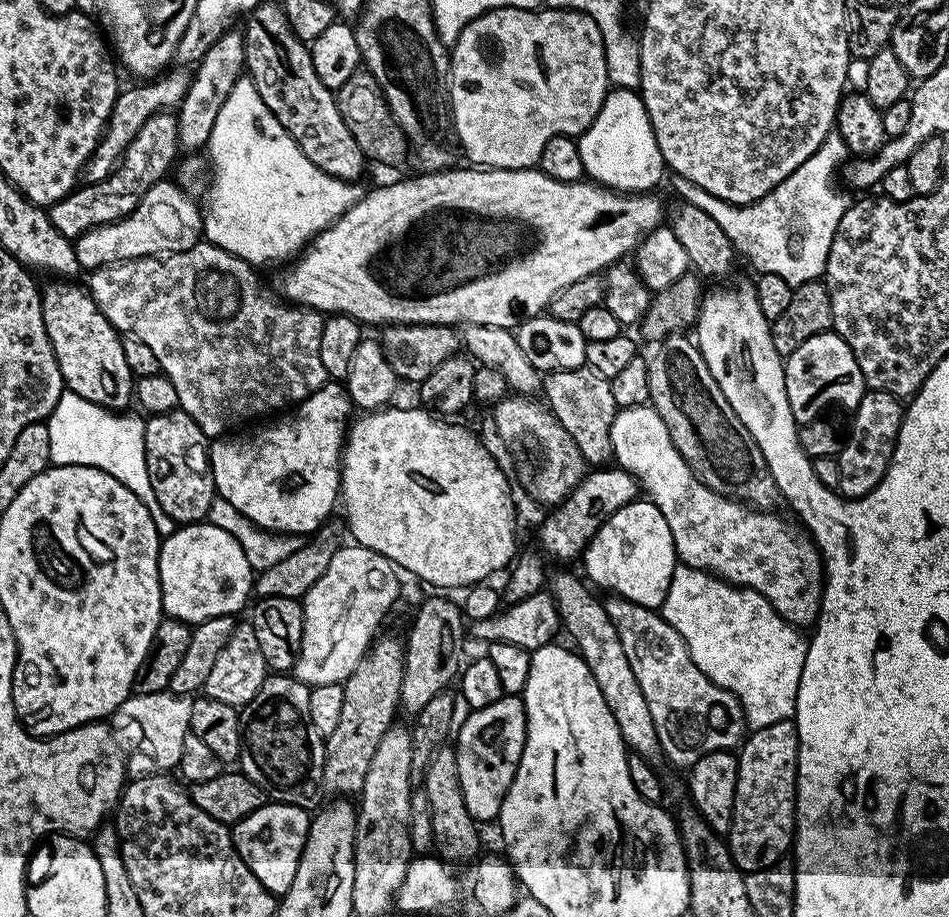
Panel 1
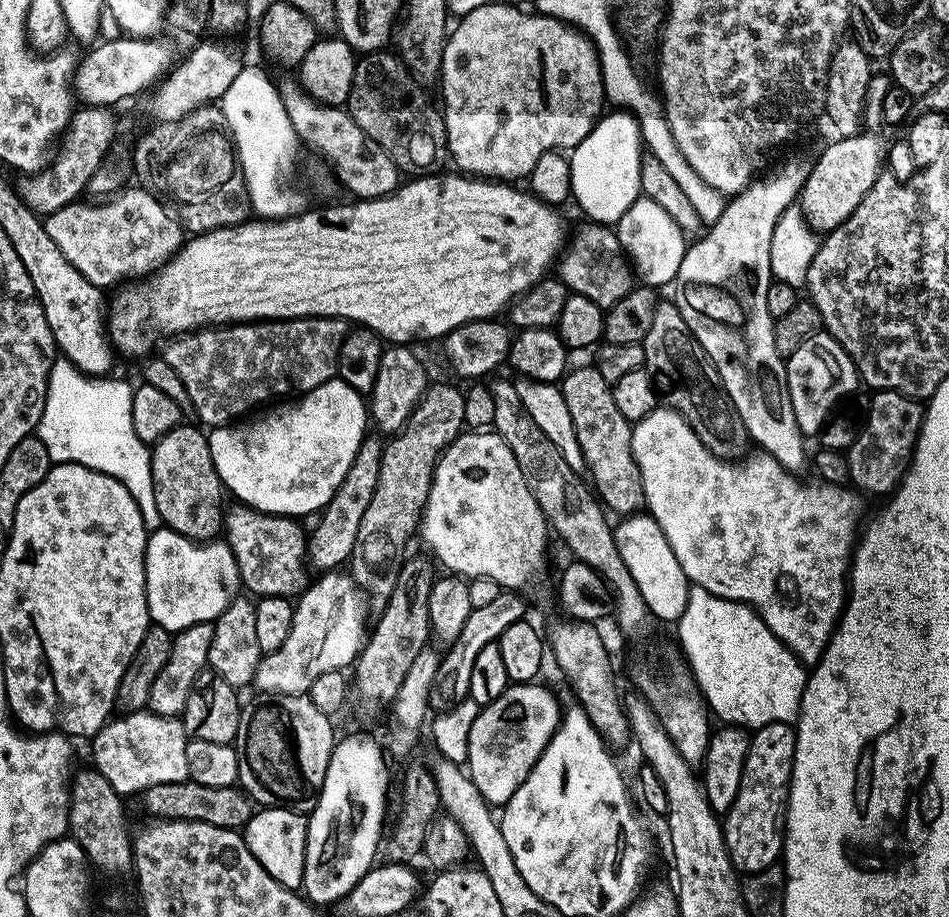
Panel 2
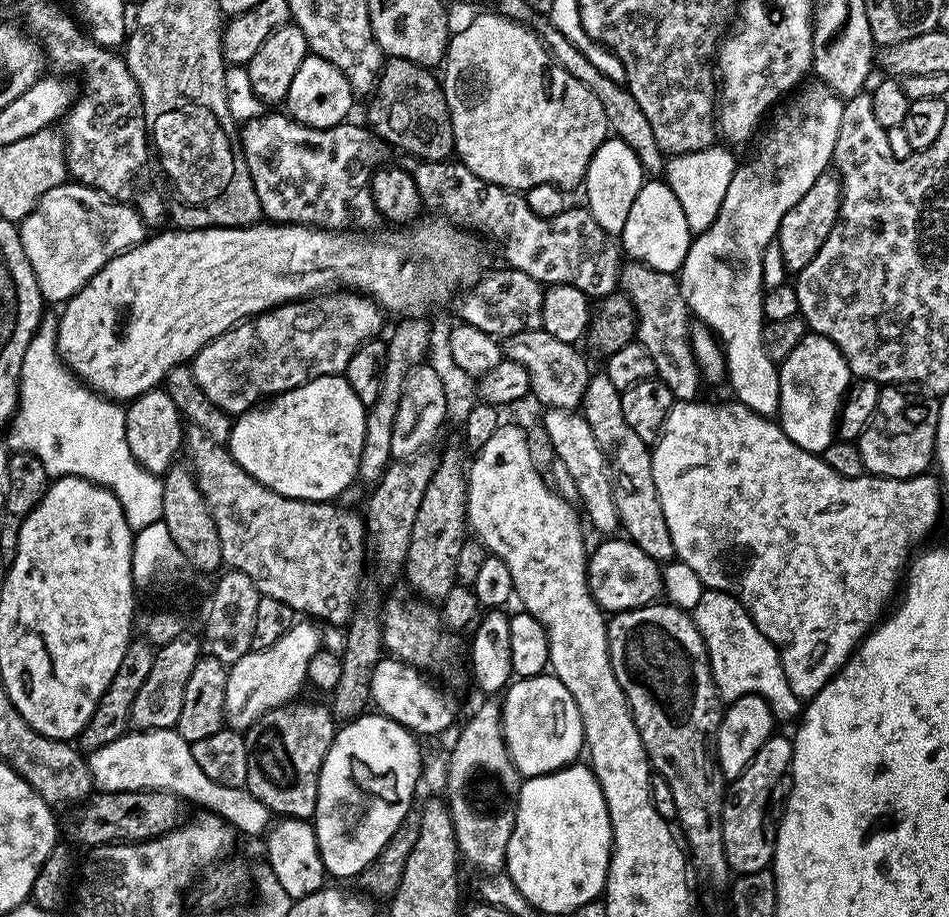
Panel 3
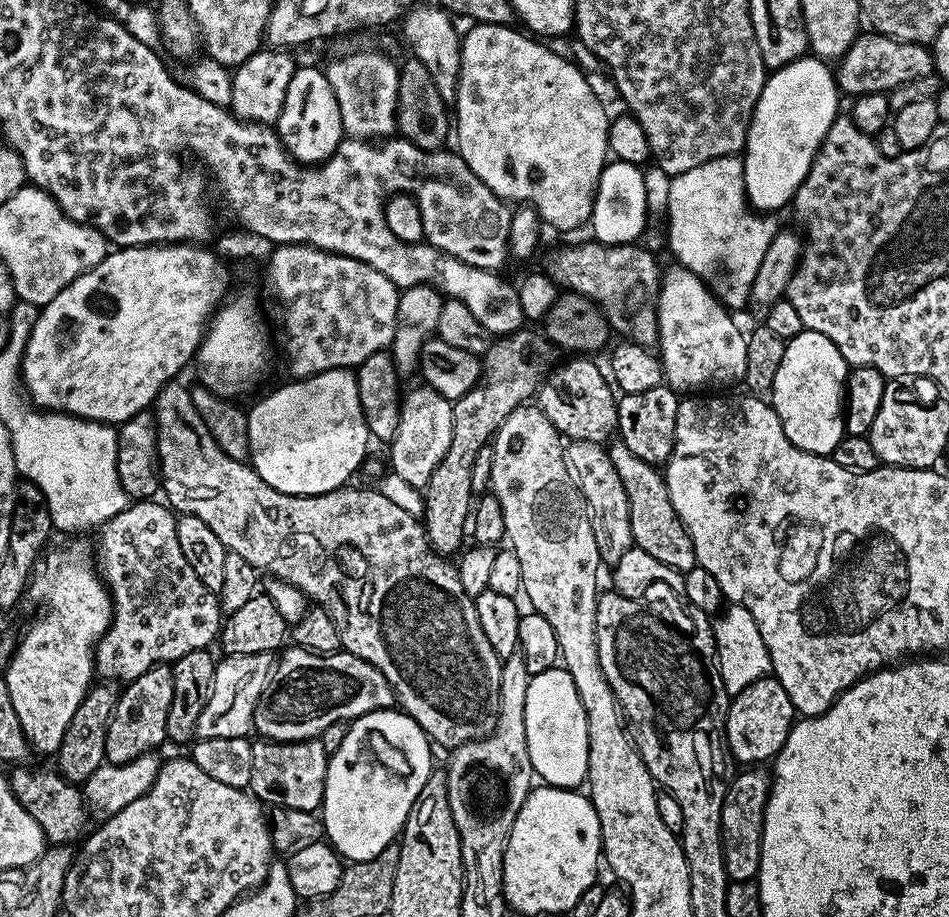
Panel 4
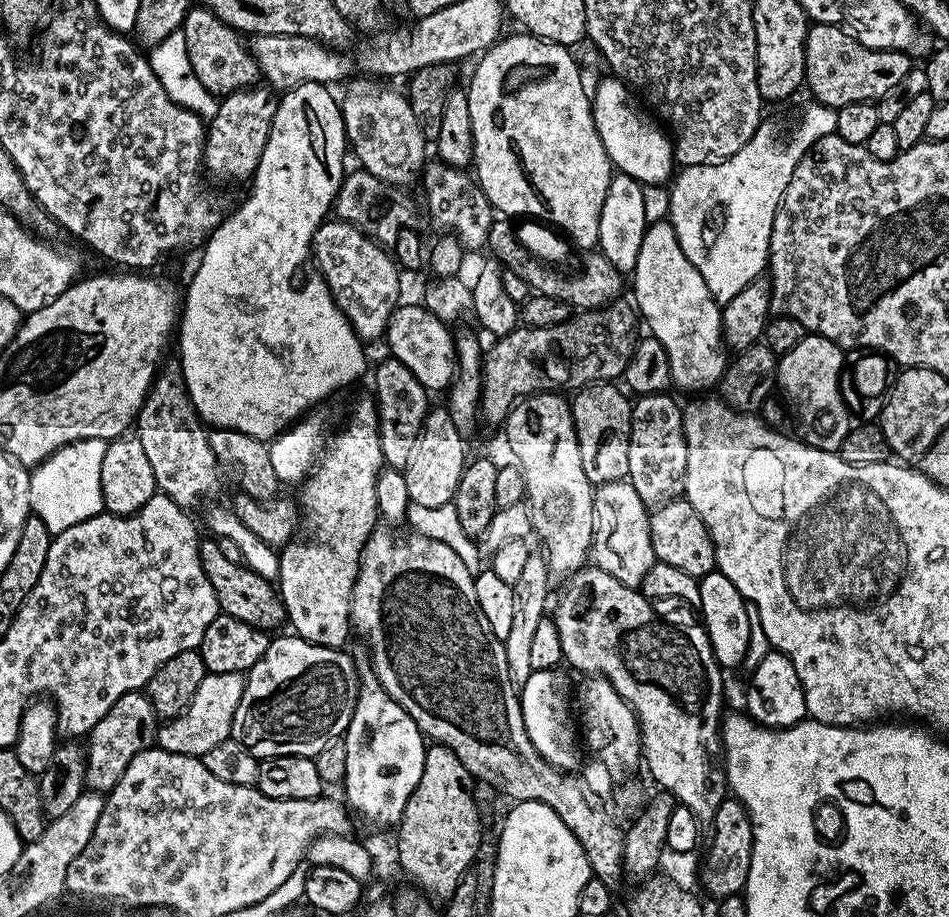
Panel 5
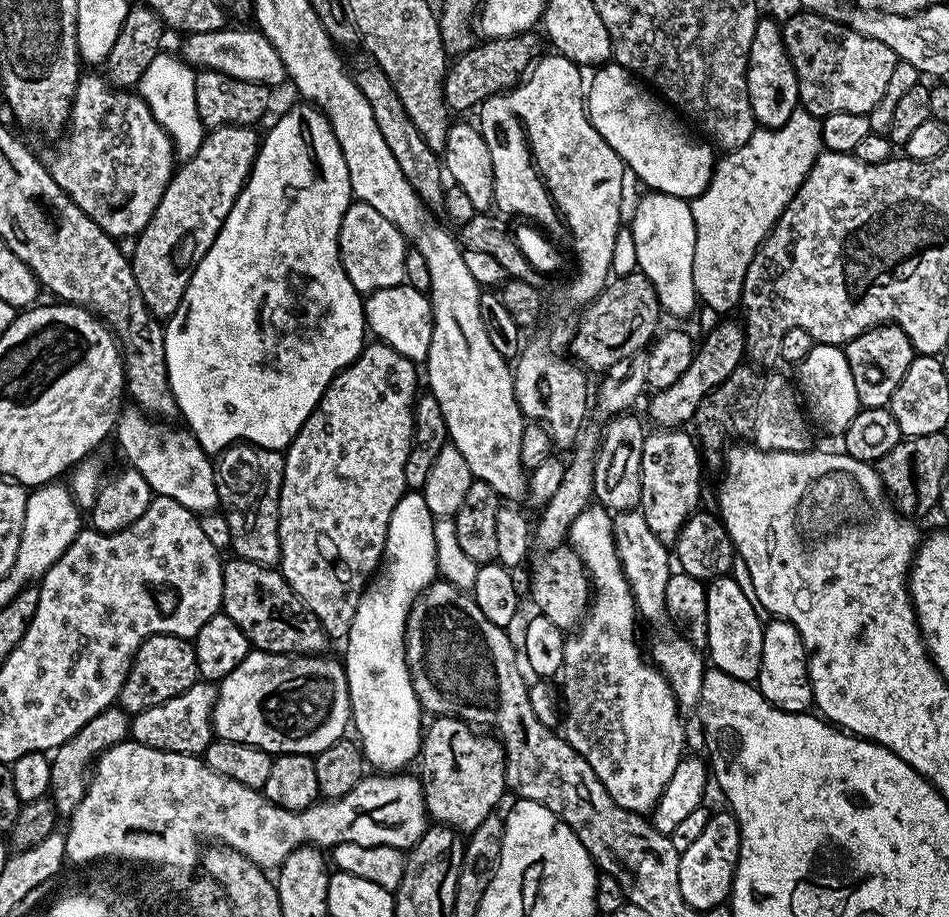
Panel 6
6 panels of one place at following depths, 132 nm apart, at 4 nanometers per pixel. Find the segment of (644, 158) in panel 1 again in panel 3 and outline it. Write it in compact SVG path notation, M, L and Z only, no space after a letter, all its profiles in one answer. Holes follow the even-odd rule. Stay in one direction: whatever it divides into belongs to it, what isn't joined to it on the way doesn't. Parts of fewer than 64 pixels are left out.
M615 138L603 140L590 158L590 166L586 170L582 181L588 213L602 226L602 230L613 234L620 234L629 215L630 206L634 203L635 195L646 181L644 168L638 162L634 150L626 146L626 142Z

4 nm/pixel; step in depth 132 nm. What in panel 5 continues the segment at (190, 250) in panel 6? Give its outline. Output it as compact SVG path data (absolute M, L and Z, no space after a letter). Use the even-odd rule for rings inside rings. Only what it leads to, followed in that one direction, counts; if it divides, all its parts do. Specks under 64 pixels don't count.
M263 87L243 88L241 92L231 92L220 100L218 114L214 114L207 125L204 137L202 168L207 175L209 172L216 180L247 181L255 172L262 150L266 150L278 103L277 97L272 97L273 93Z

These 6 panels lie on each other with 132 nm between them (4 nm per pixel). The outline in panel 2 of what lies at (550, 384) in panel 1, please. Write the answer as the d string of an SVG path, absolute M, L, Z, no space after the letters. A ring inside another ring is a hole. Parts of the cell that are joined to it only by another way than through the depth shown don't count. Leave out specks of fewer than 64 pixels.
M594 366L575 368L573 367L564 379L559 381L558 387L562 398L566 398L570 418L574 418L574 434L578 434L578 446L584 455L584 467L587 475L592 475L591 487L609 513L617 512L617 517L620 518L639 513L645 507L644 487L640 467L638 462L634 462L632 453L632 424L626 418L622 418L622 410L618 410L618 405L614 403L612 385L606 382L606 378L602 378L602 374L598 374Z

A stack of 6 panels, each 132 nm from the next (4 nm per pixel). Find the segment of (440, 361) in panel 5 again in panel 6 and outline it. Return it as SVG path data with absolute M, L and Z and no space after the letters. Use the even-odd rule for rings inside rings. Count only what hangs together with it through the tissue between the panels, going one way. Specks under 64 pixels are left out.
M407 282L367 293L364 300L364 323L381 344L388 344L398 354L417 362L428 359L432 341L432 301L425 293L414 290Z

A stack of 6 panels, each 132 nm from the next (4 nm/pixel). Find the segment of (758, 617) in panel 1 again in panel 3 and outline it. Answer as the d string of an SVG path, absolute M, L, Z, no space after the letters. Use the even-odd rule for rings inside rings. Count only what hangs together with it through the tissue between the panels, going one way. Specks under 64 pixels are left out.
M705 590L690 615L704 639L710 670L721 701L760 696L770 706L777 721L784 722L791 716L796 718L801 715L802 701L794 694L794 690L790 690L790 682L786 682L778 650L764 637L762 630L758 630L748 609L737 597L731 596L729 592Z

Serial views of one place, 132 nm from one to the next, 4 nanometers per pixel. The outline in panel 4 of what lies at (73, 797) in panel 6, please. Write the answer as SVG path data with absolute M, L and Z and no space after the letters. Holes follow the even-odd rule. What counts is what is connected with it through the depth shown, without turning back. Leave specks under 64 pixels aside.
M167 664L154 666L136 680L127 681L106 730L105 761L108 764L125 764L139 756L149 755L160 743L165 743L168 740L166 718L173 702L174 678Z

